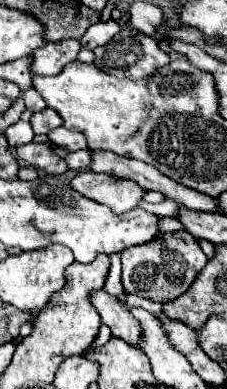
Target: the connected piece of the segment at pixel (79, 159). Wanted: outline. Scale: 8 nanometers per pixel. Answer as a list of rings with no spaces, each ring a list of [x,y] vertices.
[[[88,150],[68,152],[64,160],[66,160],[70,170],[88,170],[90,168],[90,152]]]

